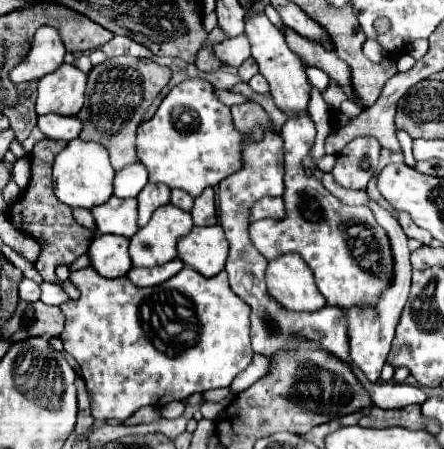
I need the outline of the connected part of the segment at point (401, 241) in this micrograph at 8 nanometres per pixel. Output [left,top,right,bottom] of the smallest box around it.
[343,201,411,381]

